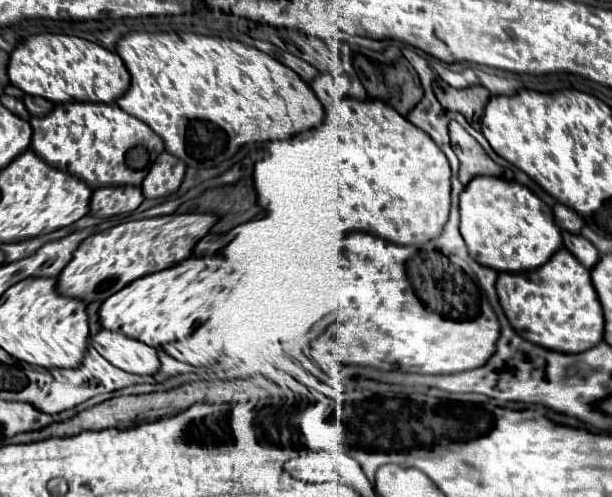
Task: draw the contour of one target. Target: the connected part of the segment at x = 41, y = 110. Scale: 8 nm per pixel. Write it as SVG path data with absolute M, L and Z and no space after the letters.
M26 95L22 101L24 101L24 105L26 105L26 109L30 111L30 115L32 115L32 117L42 117L42 115L50 113L50 111L52 111L52 107L54 107L54 103L50 103L48 99L30 97L30 95Z

